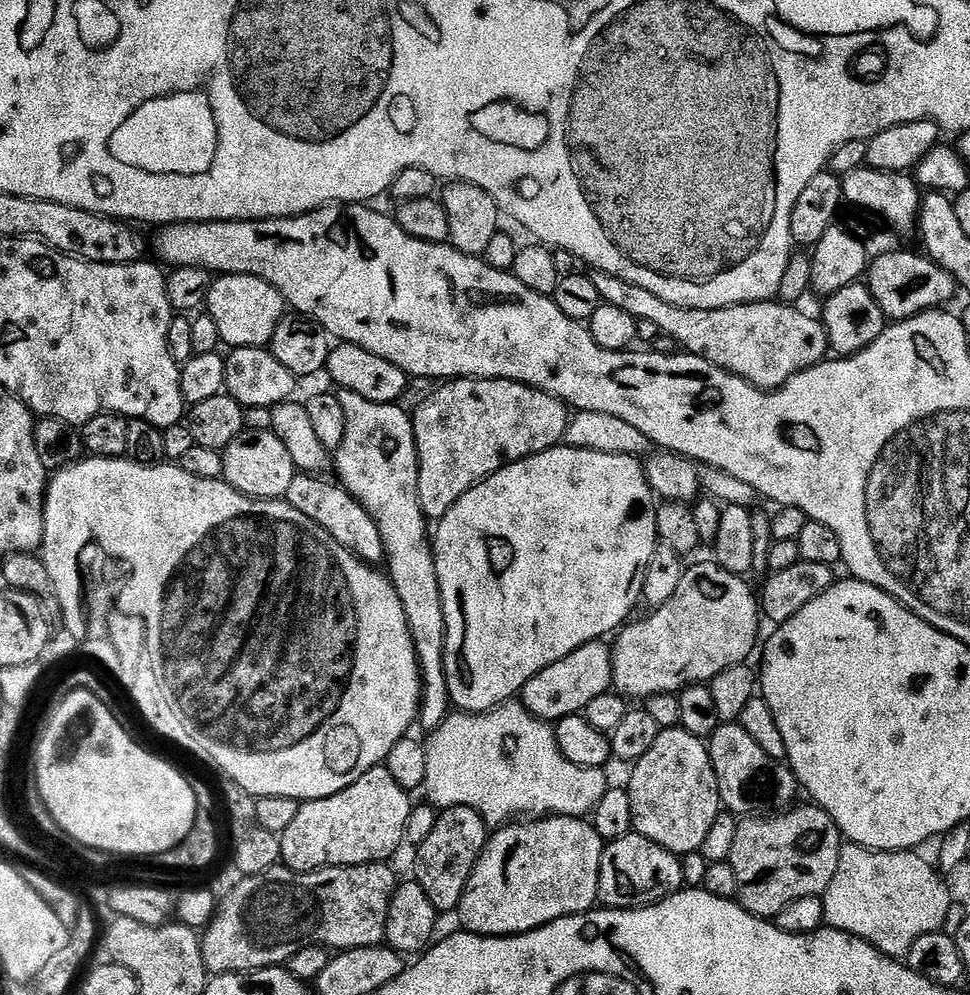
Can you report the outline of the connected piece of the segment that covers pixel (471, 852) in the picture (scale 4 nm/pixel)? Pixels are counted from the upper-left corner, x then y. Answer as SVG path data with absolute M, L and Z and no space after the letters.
M445 808L439 815L436 825L416 844L411 875L432 895L436 905L456 906L466 894L472 872L484 852L486 833L478 814L469 808Z

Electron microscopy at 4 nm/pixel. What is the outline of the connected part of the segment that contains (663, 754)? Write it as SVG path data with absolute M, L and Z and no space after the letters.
M672 730L669 736L657 735L654 746L627 773L628 801L630 802L630 822L632 831L641 832L646 838L654 838L654 842L662 842L670 850L678 854L695 853L700 847L710 822L720 812L718 794L714 786L714 774L710 770L705 749L695 744L690 738L681 736L679 731Z

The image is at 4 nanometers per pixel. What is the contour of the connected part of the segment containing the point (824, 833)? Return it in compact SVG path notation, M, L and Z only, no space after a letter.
M815 806L805 807L782 820L745 820L737 823L727 859L734 866L738 881L734 897L736 903L756 916L772 918L778 910L782 910L782 906L786 906L786 902L790 902L790 898L798 898L798 894L823 893L836 869L840 841L841 837L830 817Z

